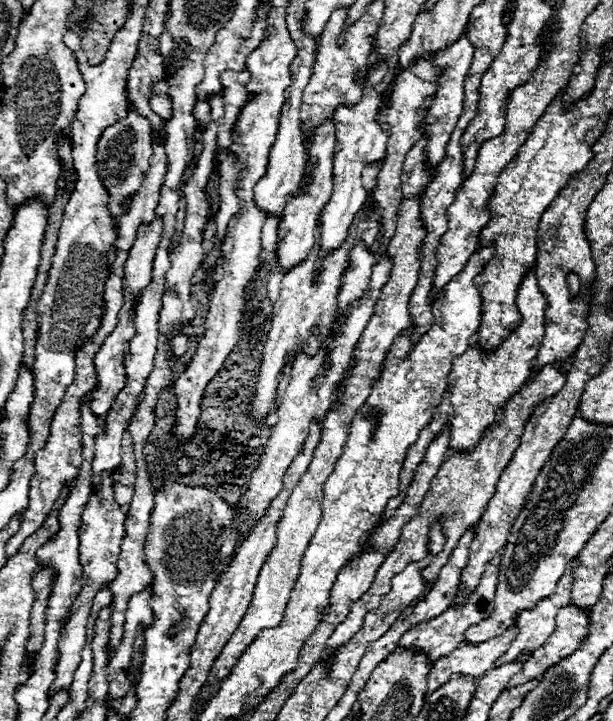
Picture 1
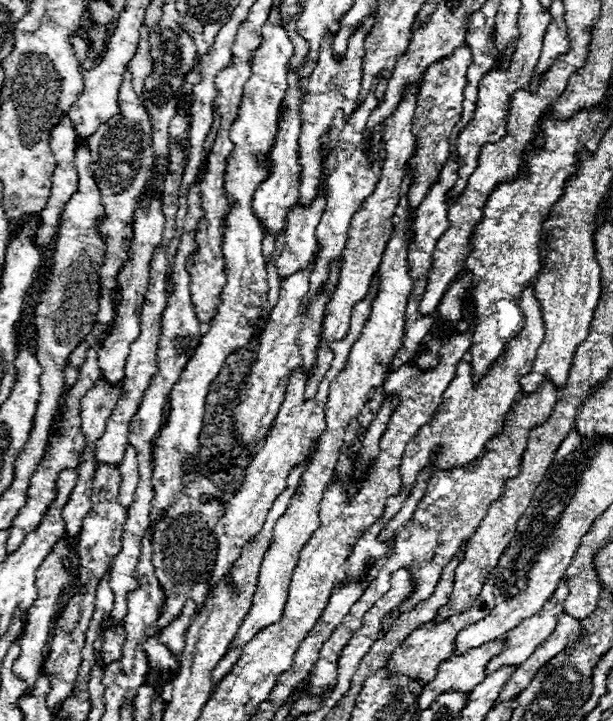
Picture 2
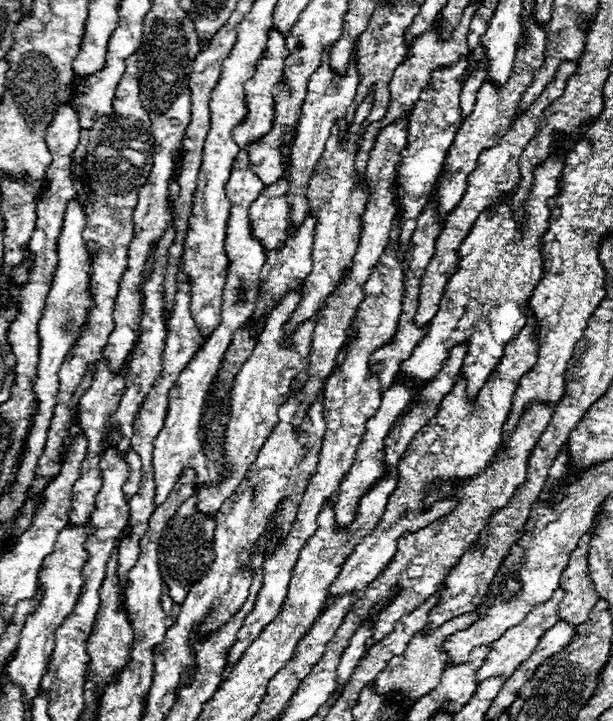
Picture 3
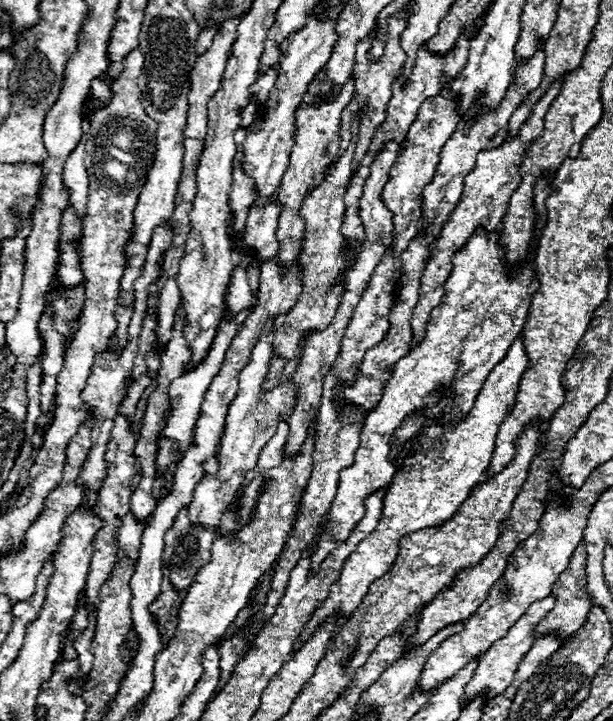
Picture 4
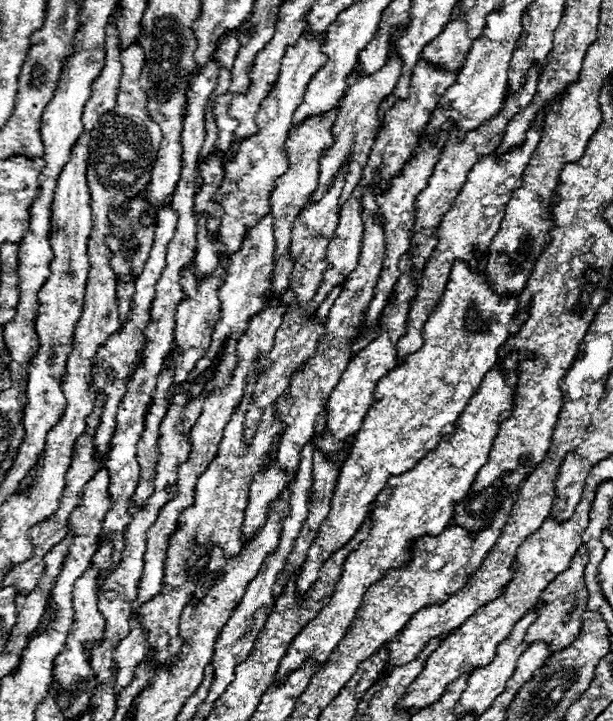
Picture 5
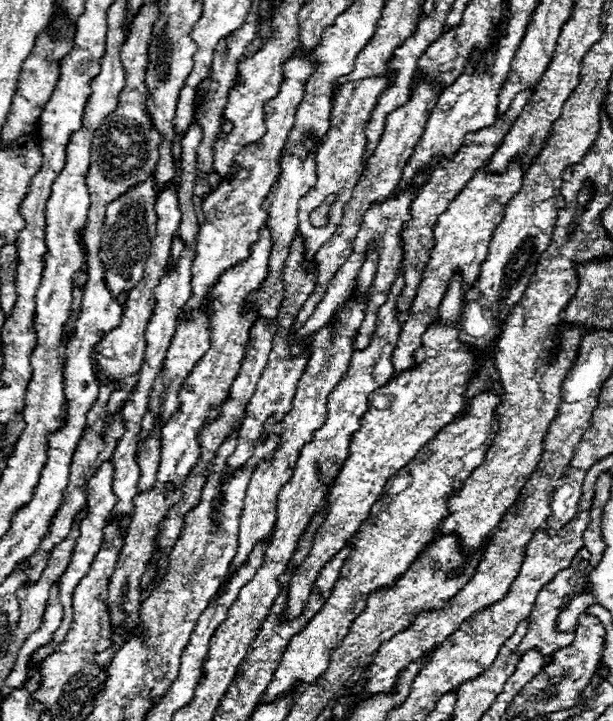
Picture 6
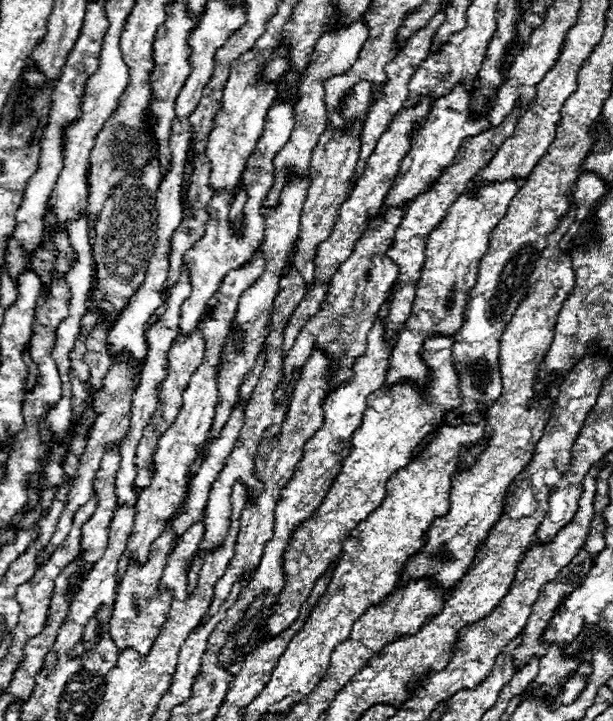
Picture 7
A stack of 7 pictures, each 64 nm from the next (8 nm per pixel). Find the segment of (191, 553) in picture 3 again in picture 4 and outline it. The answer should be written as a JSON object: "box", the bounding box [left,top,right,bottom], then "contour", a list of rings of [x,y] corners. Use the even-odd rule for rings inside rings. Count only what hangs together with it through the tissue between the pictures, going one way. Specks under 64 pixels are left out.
{"box":[162,506,214,592],"contour":[[[188,506],[182,508],[172,524],[172,528],[164,536],[164,554],[162,554],[162,566],[170,568],[170,582],[176,592],[184,592],[196,578],[198,570],[210,562],[210,546],[214,540],[212,528],[202,528],[200,524],[192,524],[188,516]]]}

